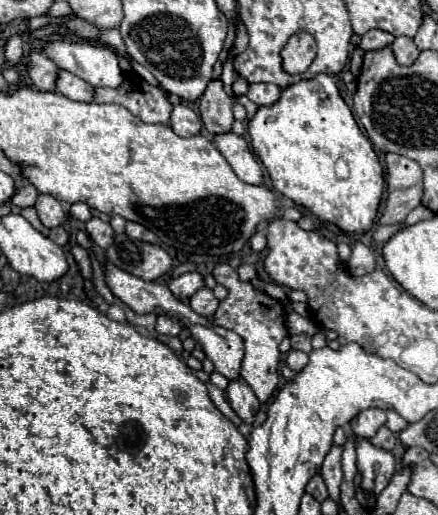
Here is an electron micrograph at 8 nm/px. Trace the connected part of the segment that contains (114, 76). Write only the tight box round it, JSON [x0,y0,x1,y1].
[43,42,125,88]

